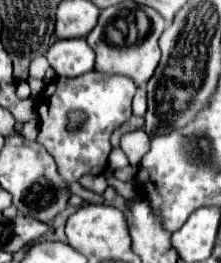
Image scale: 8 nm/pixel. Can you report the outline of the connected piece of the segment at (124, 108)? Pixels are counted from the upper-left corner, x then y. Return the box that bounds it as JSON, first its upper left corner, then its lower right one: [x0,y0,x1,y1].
[38,70,138,180]

